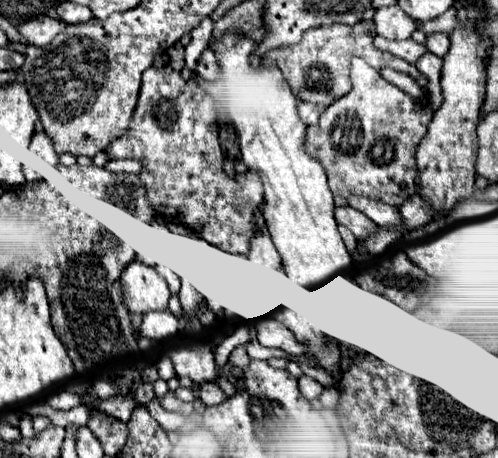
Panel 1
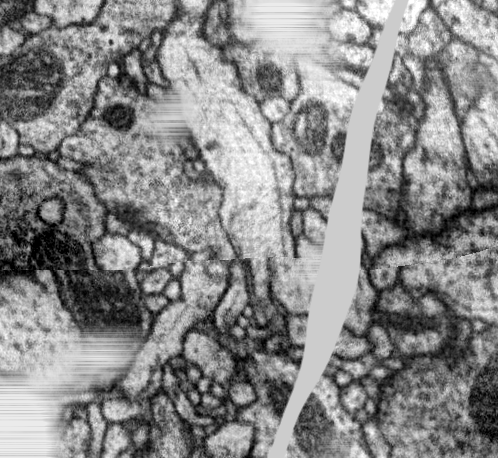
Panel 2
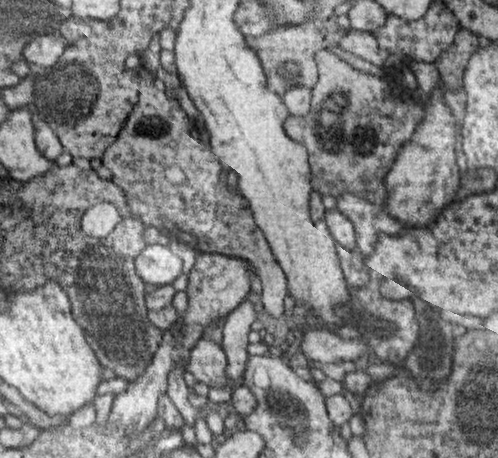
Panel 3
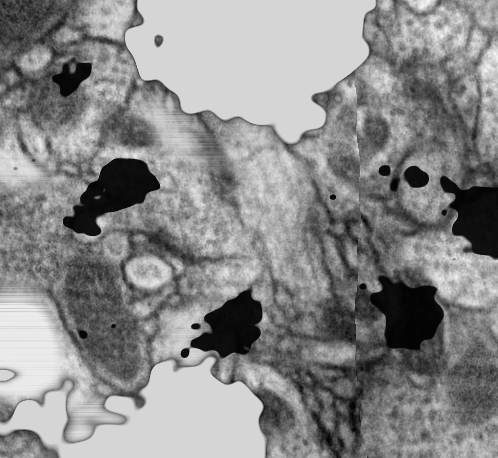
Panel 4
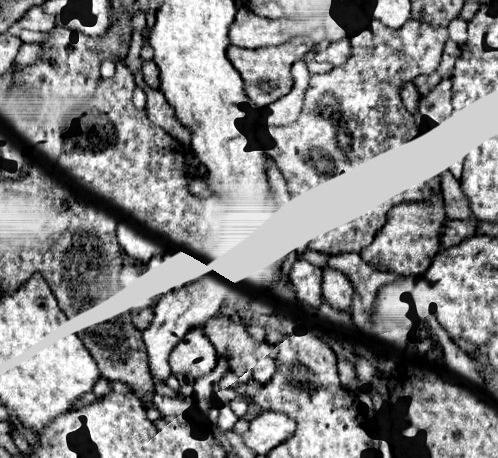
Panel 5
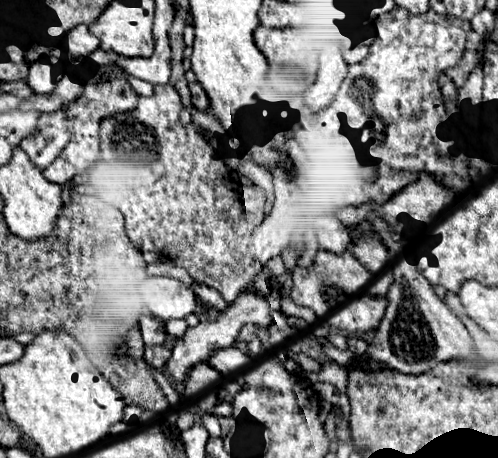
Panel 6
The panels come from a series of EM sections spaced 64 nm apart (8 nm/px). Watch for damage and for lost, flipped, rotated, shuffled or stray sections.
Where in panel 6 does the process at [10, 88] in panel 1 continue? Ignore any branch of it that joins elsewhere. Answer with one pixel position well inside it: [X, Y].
[32, 205]

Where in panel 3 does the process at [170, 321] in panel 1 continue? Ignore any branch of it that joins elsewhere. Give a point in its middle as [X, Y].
[160, 298]

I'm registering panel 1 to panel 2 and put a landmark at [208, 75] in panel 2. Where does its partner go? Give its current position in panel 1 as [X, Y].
[254, 68]

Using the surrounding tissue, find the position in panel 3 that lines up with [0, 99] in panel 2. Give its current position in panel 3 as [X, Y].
[40, 109]

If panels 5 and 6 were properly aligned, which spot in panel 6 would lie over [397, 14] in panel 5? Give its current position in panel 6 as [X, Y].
[422, 2]

